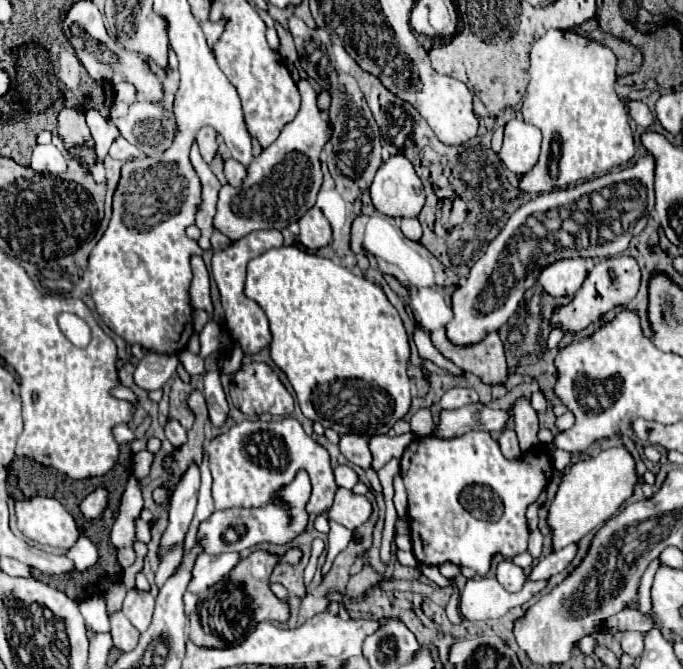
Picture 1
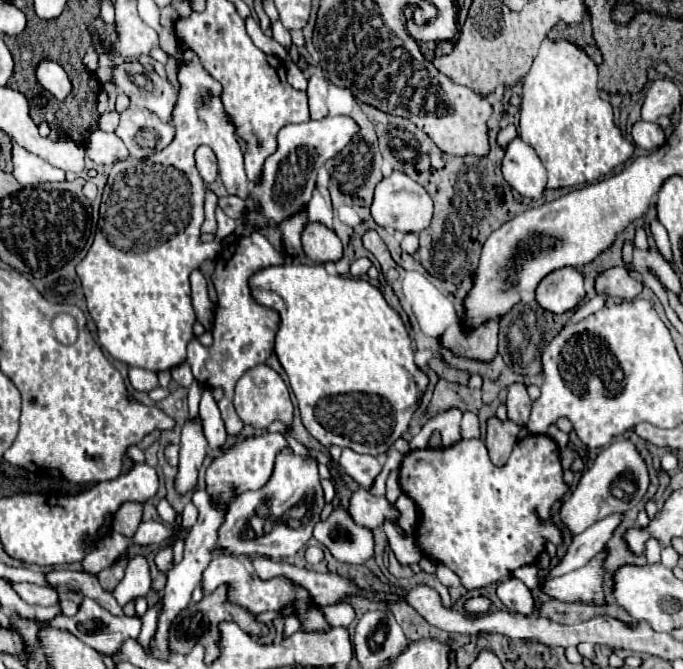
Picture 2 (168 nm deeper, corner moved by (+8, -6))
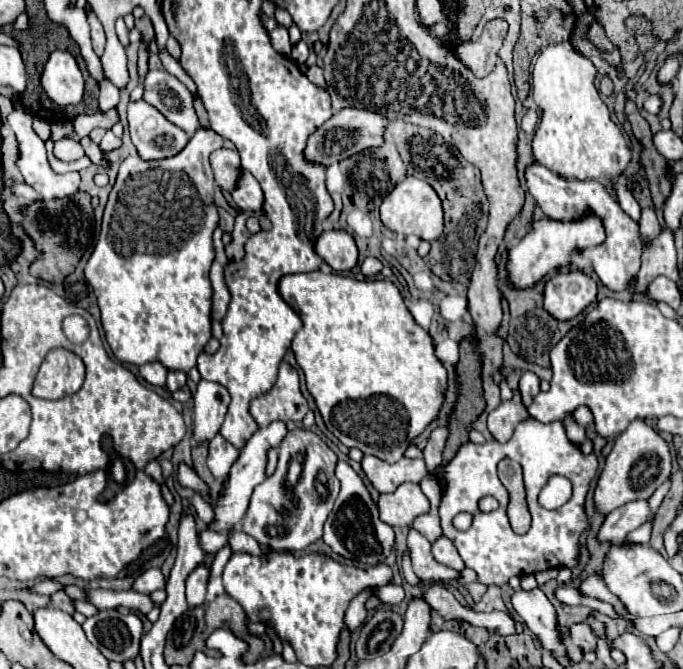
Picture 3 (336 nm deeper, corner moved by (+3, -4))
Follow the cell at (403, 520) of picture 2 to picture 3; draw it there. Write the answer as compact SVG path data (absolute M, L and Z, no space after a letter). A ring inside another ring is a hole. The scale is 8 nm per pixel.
M411 528L409 538L407 538L407 550L411 556L411 564L415 574L421 580L457 580L461 572L451 570L443 564L439 564L433 554L431 554L431 542L423 538L415 528Z

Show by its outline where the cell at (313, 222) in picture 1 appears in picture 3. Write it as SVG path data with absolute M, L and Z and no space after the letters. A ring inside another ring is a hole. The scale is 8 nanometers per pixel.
M345 230L323 232L315 244L315 250L335 272L347 272L357 266L357 244Z

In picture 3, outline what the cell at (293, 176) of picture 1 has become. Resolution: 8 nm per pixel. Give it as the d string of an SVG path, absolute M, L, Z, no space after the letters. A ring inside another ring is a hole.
M343 108L341 112L333 114L313 136L309 136L305 156L307 160L319 162L323 166L329 166L343 158L349 158L353 154L359 154L367 148L381 148L385 142L385 130L389 126L389 120L381 114L359 110L359 108Z

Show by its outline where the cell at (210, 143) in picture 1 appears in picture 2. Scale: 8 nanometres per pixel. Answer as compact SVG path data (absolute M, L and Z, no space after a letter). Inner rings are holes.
M198 146L198 150L196 150L196 168L198 168L198 172L200 172L200 176L206 184L216 180L218 164L216 164L216 156L214 156L210 146Z

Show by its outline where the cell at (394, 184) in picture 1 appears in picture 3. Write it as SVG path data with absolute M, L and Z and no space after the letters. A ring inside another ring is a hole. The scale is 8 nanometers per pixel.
M407 176L401 184L397 184L397 188L389 196L385 196L385 200L381 204L381 220L393 232L399 232L405 236L413 234L427 242L433 242L443 234L441 200L439 200L437 192L425 180L419 180L415 176Z

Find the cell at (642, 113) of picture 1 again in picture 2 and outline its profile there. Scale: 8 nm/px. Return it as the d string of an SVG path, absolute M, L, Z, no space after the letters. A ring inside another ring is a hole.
M638 120L634 126L632 126L632 138L634 138L634 144L644 148L644 150L652 150L652 148L658 148L664 144L666 136L664 136L664 130L658 126L658 124L652 124L652 122L644 122L644 120Z

